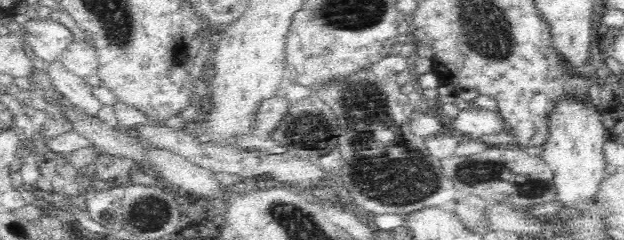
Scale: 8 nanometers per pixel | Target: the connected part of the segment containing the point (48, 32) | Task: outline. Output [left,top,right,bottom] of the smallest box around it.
[22,16,74,62]

